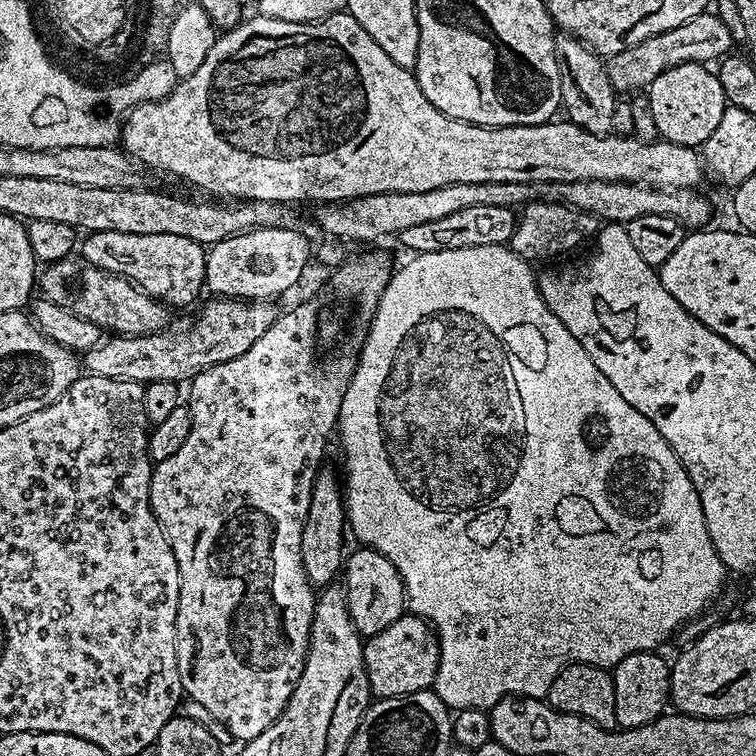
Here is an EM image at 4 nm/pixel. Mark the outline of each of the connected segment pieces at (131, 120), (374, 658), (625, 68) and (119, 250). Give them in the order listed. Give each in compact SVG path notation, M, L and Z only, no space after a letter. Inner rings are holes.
M345 11L336 12L313 24L282 22L278 18L266 18L259 14L241 19L235 27L217 35L211 50L206 54L202 66L194 74L181 79L175 90L161 100L146 100L137 103L123 117L122 147L140 161L145 169L157 168L168 176L177 176L204 192L213 192L216 198L235 198L237 201L274 200L293 202L292 200L320 200L316 202L343 202L356 200L360 196L369 196L379 192L421 192L438 190L451 184L485 184L486 182L518 182L533 186L549 184L569 184L579 180L625 180L627 184L647 184L650 188L691 188L697 187L700 179L705 179L706 169L702 156L695 148L681 144L671 144L669 140L659 138L650 142L636 139L635 136L609 134L599 136L580 129L567 119L560 118L547 124L515 124L505 128L484 128L481 124L467 124L465 120L455 120L442 114L422 94L415 75L409 69L398 66L352 15Z
M405 614L398 622L390 622L386 630L367 637L364 640L364 669L368 679L368 690L373 697L394 698L398 694L414 694L431 689L436 683L436 671L440 661L440 643L436 641L436 633L431 624L420 616Z
M706 10L702 14L690 18L690 22L682 22L682 26L674 26L674 30L666 30L654 38L646 38L646 42L638 42L638 46L630 46L618 54L607 57L606 69L609 82L617 93L633 94L647 89L648 85L654 82L654 78L656 78L658 74L664 72L667 68L673 68L678 64L707 65L709 62L712 62L708 60L716 62L729 55L729 53L733 51L733 48L734 43L731 38L731 33L726 30L725 23L716 16L715 11Z
M106 230L87 233L83 237L82 248L83 244L83 259L106 272L125 276L147 296L154 296L173 309L184 308L196 299L199 301L200 291L205 291L206 248L198 242L190 242L190 238L181 238L179 234L122 234Z

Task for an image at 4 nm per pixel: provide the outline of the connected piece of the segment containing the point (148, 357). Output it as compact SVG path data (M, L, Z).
M208 298L204 309L189 326L188 332L165 330L149 336L109 335L100 343L90 346L82 353L82 368L87 375L119 380L137 380L149 384L152 380L191 381L202 370L238 354L246 354L266 330L275 322L278 308L266 300L234 300L231 298Z

